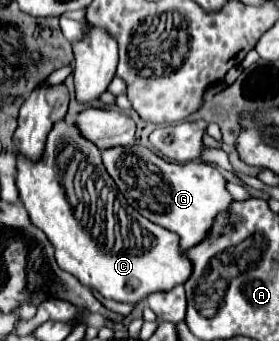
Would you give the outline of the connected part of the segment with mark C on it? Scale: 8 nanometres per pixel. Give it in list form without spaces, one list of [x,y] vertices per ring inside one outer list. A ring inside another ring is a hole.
[[[63,119],[63,121],[59,121],[59,123],[57,123],[57,125],[53,127],[53,131],[49,133],[49,137],[47,137],[47,147],[45,147],[45,153],[43,153],[43,157],[41,157],[41,159],[39,159],[37,163],[31,163],[31,161],[27,161],[25,157],[19,157],[19,159],[17,159],[17,189],[19,189],[19,197],[21,197],[21,201],[23,201],[23,205],[25,205],[25,209],[27,209],[27,213],[29,213],[29,219],[31,219],[31,223],[33,223],[35,227],[39,227],[39,229],[41,229],[41,231],[43,231],[43,233],[47,235],[47,239],[51,241],[51,245],[55,247],[55,259],[57,259],[57,263],[59,263],[59,267],[61,267],[63,271],[67,271],[67,273],[71,273],[71,275],[75,275],[75,277],[77,277],[77,279],[81,281],[81,285],[85,285],[85,287],[89,287],[89,289],[95,289],[95,291],[97,291],[97,293],[101,293],[101,295],[103,295],[105,299],[113,299],[113,301],[117,301],[117,303],[131,303],[131,305],[137,305],[137,303],[139,303],[141,299],[145,299],[145,297],[147,297],[147,295],[151,295],[151,293],[165,293],[167,289],[173,289],[175,285],[185,285],[185,281],[187,281],[187,277],[191,277],[191,261],[187,261],[187,255],[185,255],[185,251],[183,251],[183,249],[179,247],[179,235],[177,235],[177,233],[173,233],[173,231],[167,231],[167,229],[163,229],[163,227],[159,227],[159,225],[155,225],[155,223],[151,223],[149,219],[143,219],[143,217],[141,217],[141,215],[139,215],[139,213],[137,213],[137,211],[135,211],[135,209],[133,209],[133,207],[131,207],[131,205],[129,205],[129,203],[125,201],[125,197],[123,197],[121,193],[117,193],[117,187],[115,187],[115,183],[113,183],[113,179],[109,177],[109,173],[105,171],[105,167],[103,167],[103,165],[101,165],[99,161],[89,161],[89,165],[87,165],[87,169],[85,169],[85,171],[79,171],[79,165],[77,165],[77,169],[75,169],[75,187],[65,187],[65,183],[63,183],[63,181],[65,181],[65,175],[63,175],[63,171],[61,171],[61,163],[59,163],[59,161],[61,161],[61,153],[65,153],[65,151],[99,151],[99,149],[97,149],[97,147],[93,145],[93,143],[89,143],[87,139],[83,139],[83,137],[79,135],[79,131],[77,131],[77,129],[75,129],[75,127],[73,127],[73,125],[69,123],[69,121],[65,121],[65,119]],[[115,211],[117,211],[117,213],[119,213],[119,211],[121,211],[121,213],[127,213],[127,219],[131,221],[131,231],[133,231],[133,225],[137,227],[137,231],[133,233],[135,237],[133,237],[133,235],[129,235],[129,237],[123,237],[123,243],[121,243],[121,245],[117,245],[117,243],[115,243],[115,235],[117,235],[117,231],[115,231],[115,227],[121,227],[121,225],[119,225],[119,217],[117,217],[117,213],[115,213]]]

